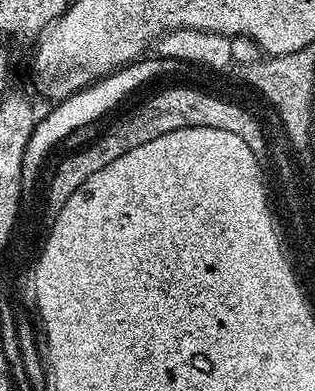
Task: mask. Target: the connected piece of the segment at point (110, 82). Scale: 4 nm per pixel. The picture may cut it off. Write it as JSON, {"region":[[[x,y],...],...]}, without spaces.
{"region":[[[137,58],[131,64],[125,64],[123,68],[118,68],[108,76],[103,76],[101,80],[94,80],[87,88],[81,92],[76,92],[72,96],[67,96],[65,100],[53,103],[53,108],[48,113],[41,115],[36,122],[34,134],[30,134],[30,142],[26,146],[26,155],[22,158],[22,190],[26,194],[32,194],[36,188],[36,179],[40,176],[40,167],[44,164],[44,159],[52,152],[55,144],[63,142],[67,136],[75,134],[79,128],[84,128],[87,124],[92,124],[95,120],[100,120],[111,108],[116,108],[131,92],[139,90],[143,84],[148,84],[151,80],[156,80],[159,76],[168,76],[171,72],[176,72],[182,68],[179,60],[161,60],[159,58]]]}

